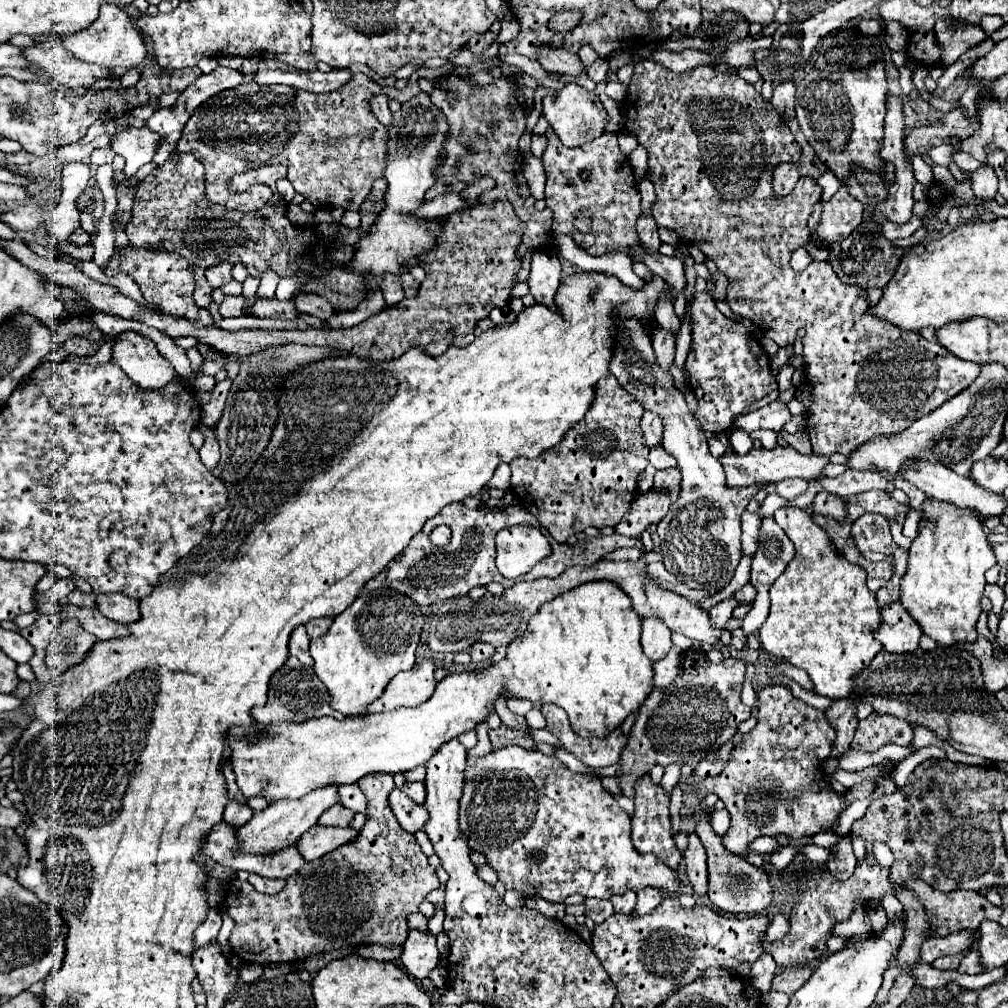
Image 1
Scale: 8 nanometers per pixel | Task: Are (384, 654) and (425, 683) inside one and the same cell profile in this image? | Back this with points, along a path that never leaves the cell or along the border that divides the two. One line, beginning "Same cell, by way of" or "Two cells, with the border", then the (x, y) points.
Two cells, with the border (365, 712), (366, 707), (383, 694), (387, 684), (399, 672), (411, 670), (413, 666), (416, 666), (417, 662)

